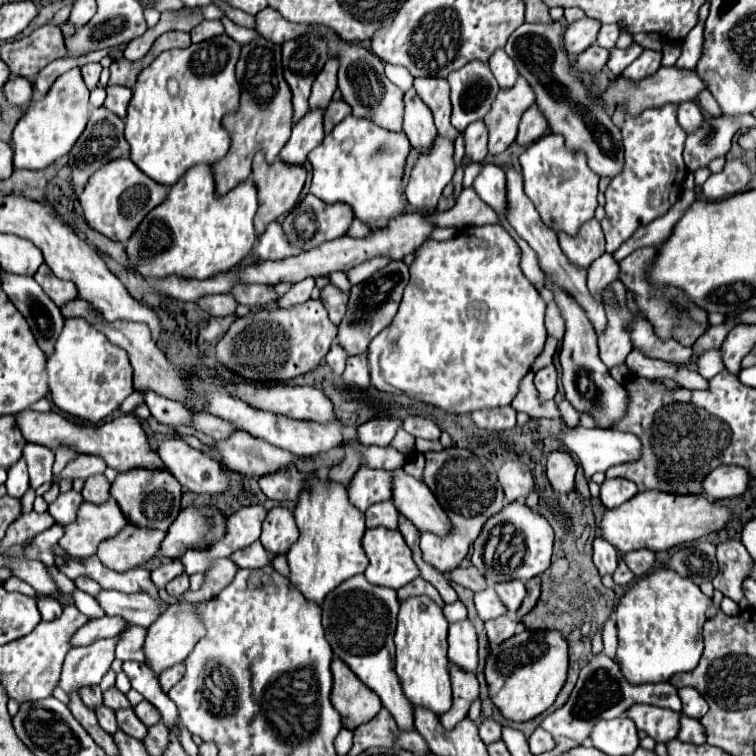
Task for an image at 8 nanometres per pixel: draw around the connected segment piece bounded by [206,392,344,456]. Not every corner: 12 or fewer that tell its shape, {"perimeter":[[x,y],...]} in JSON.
{"perimeter":[[228,394],[206,412],[282,450],[314,456],[342,446],[342,424],[290,420]]}

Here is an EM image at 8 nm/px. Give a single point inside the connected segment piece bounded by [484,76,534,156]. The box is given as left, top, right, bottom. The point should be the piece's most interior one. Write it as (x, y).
(502, 121)

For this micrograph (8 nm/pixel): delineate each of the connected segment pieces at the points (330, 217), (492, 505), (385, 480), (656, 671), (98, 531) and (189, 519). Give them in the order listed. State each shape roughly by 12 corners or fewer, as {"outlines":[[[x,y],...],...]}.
{"outlines":[[[306,198],[282,220],[294,246],[344,236],[354,212]],[[426,452],[424,482],[454,530],[422,532],[422,558],[458,568],[484,522],[504,508],[486,458]],[[360,466],[348,486],[360,512],[392,500],[394,474]],[[670,568],[616,608],[632,684],[690,672],[712,600]],[[112,498],[82,502],[58,544],[72,558],[96,554],[126,524]],[[190,506],[172,522],[160,552],[180,558],[224,536],[226,516]]]}

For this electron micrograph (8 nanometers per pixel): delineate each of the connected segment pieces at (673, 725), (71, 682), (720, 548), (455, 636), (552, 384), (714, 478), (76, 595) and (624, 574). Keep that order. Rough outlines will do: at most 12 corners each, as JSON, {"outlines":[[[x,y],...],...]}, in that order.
{"outlines":[[[634,704],[626,714],[656,742],[678,736],[680,712]],[[114,638],[66,654],[64,692],[94,686],[110,670]],[[738,540],[720,542],[714,588],[734,602],[754,560]],[[472,622],[450,624],[448,660],[466,672],[478,668]],[[554,364],[536,372],[534,384],[542,400],[556,394]],[[718,466],[702,482],[714,500],[744,494],[750,474],[740,466]],[[72,592],[76,608],[88,618],[102,618],[104,612],[94,596]],[[620,560],[614,582],[616,584],[630,584],[634,574],[630,574],[624,560]]]}

